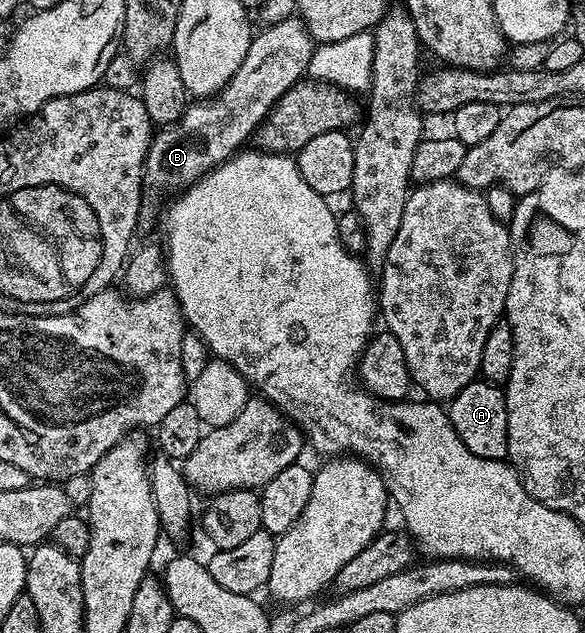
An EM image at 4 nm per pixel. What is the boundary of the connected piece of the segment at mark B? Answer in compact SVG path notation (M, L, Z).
M292 17L277 24L269 24L260 31L260 35L259 32L252 34L249 53L245 53L245 61L241 61L237 73L233 73L231 80L219 90L218 95L203 97L192 102L185 109L185 113L181 113L181 117L176 123L171 123L168 127L154 132L151 148L147 150L147 161L143 172L144 184L150 190L152 187L155 191L176 190L175 192L178 192L180 189L190 187L213 168L220 167L225 160L230 159L246 144L243 143L246 139L248 142L254 136L260 123L263 122L263 118L271 111L272 105L290 87L294 87L308 74L317 44L311 39L306 25L299 17Z

